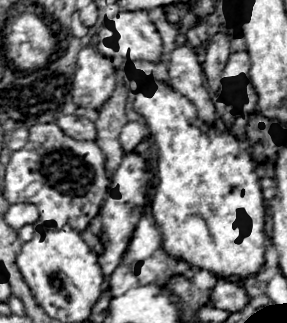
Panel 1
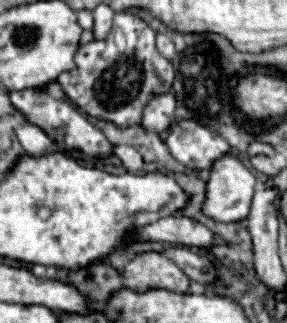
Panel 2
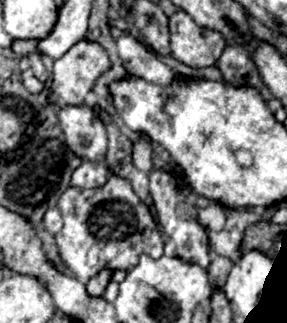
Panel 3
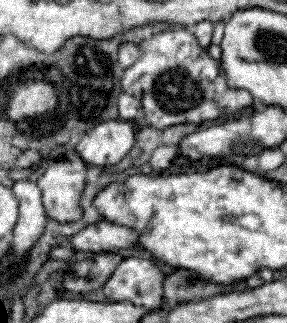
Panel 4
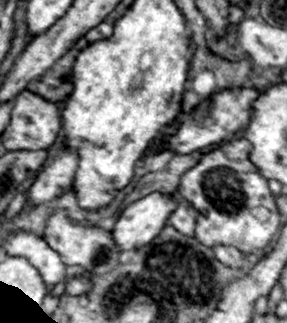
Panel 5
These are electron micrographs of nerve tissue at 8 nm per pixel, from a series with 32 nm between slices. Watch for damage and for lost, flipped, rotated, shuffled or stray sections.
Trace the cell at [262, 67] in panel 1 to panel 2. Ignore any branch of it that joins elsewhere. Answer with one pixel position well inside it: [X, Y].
[177, 319]

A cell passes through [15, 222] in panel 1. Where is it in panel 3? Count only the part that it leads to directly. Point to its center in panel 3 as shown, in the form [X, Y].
[95, 285]

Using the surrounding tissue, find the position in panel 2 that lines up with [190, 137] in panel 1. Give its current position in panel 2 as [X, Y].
[117, 207]

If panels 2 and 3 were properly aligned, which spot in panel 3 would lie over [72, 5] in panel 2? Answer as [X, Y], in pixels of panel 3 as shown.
[113, 311]

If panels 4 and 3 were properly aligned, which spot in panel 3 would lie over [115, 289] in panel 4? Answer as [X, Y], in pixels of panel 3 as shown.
[179, 23]

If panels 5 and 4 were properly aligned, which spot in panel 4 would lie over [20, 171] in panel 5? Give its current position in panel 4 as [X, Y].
[88, 267]

